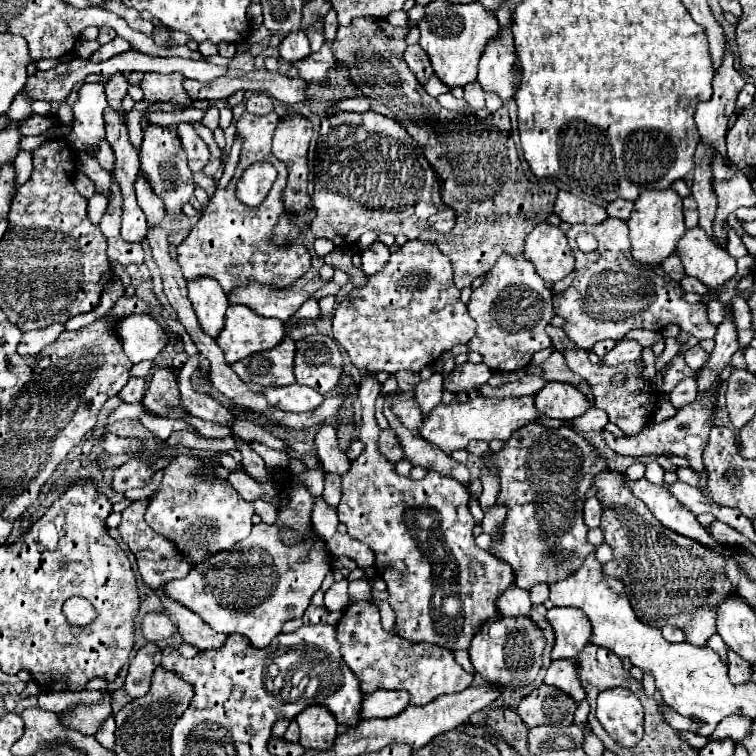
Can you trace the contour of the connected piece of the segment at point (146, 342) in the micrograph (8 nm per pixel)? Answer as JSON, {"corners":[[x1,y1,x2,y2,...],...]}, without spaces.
{"corners":[[132,315,116,325,116,335,122,339,124,351,132,363,154,359,170,341,164,327,150,315]]}

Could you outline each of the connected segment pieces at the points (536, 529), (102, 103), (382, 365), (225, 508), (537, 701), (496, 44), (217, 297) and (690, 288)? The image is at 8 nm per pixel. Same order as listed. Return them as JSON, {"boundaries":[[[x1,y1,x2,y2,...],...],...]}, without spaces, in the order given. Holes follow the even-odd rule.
{"boundaries":[[[530,423,512,433,506,447,496,453,496,465,500,465,500,501,508,505,508,515,504,541,500,545,492,543,490,551,512,565,516,573,514,585,522,589,530,589,536,583,550,585,568,577,596,549,586,541,588,527,582,521,582,507,592,479,606,469,606,459,572,427,544,429,538,423],[550,549,574,551,576,559,568,559,564,565,554,563,548,557]],[[84,83,78,91,78,101,72,105,74,109,74,125,72,133,66,135,66,141,76,151,94,153,98,143,104,139,104,109,108,107,104,83]],[[420,239,396,247,384,271,372,275,366,287,354,289,346,301,340,303,332,321,334,339,348,351,356,367,366,369,368,373,386,371,390,375,400,369,418,373,424,367,434,365,440,355,450,351,454,345,466,345,476,333,476,321,470,317,468,307,460,301,460,291,452,281,450,259,440,253,436,243,426,243]],[[174,457,164,469,162,483,150,497,146,509,146,523,158,535,174,543,192,567,208,561,220,551,230,551,238,541,246,539,252,529,252,503,244,501,230,481,220,479,212,469,214,465,220,465,216,457]],[[538,685,518,705,518,715,528,727,566,727,572,723,574,711,576,703,564,691,550,685]],[[500,29,492,41,486,43,480,65,478,65,478,83,484,91,496,93,504,103,512,101,512,93,516,91,516,77,514,77,514,39,512,31]],[[196,277,188,281,188,299,198,315,200,327,210,335,216,337,224,325,224,313,228,309,228,297,222,291,220,283,210,277]],[[684,277,682,279,682,289,686,291,686,293,696,293,696,295,700,295,700,297,706,297,706,295,710,295,710,289,706,289,704,285,700,285,700,281,696,281,696,279,692,279,692,277]]]}

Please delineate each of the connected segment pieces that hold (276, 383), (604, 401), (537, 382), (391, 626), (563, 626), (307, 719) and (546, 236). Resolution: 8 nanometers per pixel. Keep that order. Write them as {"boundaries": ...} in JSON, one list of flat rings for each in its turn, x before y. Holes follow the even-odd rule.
{"boundaries":[[[284,339,276,349,254,353,242,361,230,365,234,373,248,385,258,387,284,387,296,383,292,365,294,365,296,345,292,339]],[[572,341,568,343,568,347,566,347,566,351,564,351,564,359,566,359,568,367,570,367,574,373,582,375,582,377,590,383,590,387,592,387,592,391,594,391,596,407,598,407,598,409,604,409,614,425,618,425,626,435,636,435,636,433,642,431,642,425,644,425,646,419,650,419,652,413,654,413,654,393,652,393,652,391,644,391,644,389,652,389,652,385,642,379,642,370,644,368,639,366,640,363,642,363,642,359,632,363,624,363,617,367,594,365,594,363,590,363,590,359,588,359,588,351,576,349,576,345,572,345],[616,373,624,373,624,375,626,375,624,383,612,385,612,379,614,379]],[[522,377,512,383,506,383,498,389,494,389,490,385,482,385,480,393,482,393,482,397,500,397,502,399,502,397,512,397,512,395,534,395,544,385,546,385,546,381,540,377]],[[370,599,370,601,374,601,378,605,378,609,382,613,382,625,384,625,384,629,394,633,396,631,396,619,394,619,394,611,388,605,388,601,376,601,376,599]],[[552,607,546,613,548,623,554,631,554,649,550,651,550,659,572,659,584,645,588,645,588,617,576,607]],[[312,705,296,715,296,723,300,725,300,745,304,749,326,751,334,745,338,735,338,723,324,705]],[[540,223,524,241,524,257,532,261,536,273,546,285,556,283,572,273,574,253,566,241,566,235,550,223]]]}

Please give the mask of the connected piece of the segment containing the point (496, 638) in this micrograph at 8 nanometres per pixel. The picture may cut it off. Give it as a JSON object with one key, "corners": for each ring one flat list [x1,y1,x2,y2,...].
{"corners":[[496,615,486,621,472,637,468,647,470,661,476,673,480,673,492,685,504,687,524,687,532,683,542,669,544,637,542,631,528,617,502,617]]}

